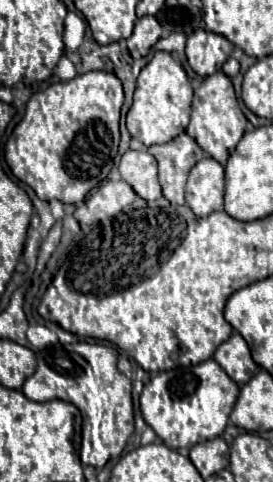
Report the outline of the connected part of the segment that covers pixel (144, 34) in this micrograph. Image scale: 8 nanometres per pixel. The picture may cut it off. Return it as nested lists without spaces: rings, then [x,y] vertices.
[[[143,16],[127,40],[127,48],[133,58],[143,58],[151,52],[155,42],[161,38],[161,24],[153,16]]]

